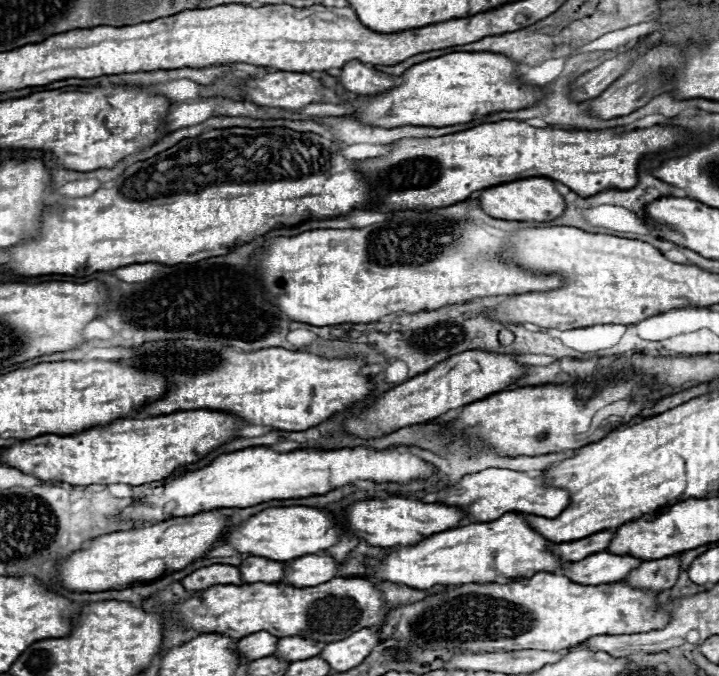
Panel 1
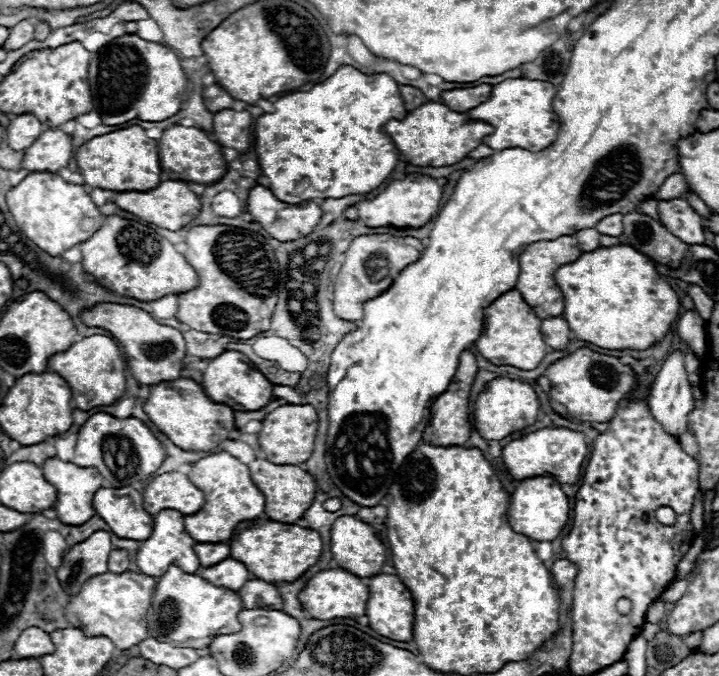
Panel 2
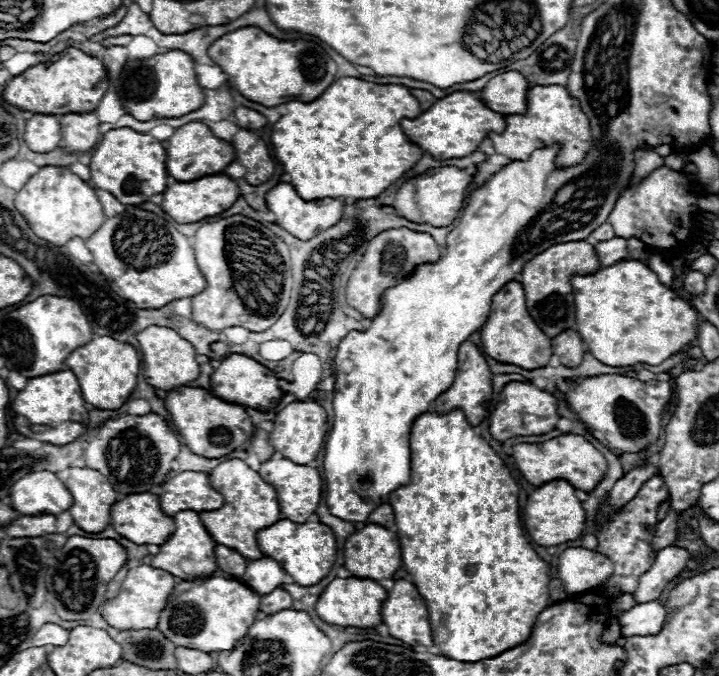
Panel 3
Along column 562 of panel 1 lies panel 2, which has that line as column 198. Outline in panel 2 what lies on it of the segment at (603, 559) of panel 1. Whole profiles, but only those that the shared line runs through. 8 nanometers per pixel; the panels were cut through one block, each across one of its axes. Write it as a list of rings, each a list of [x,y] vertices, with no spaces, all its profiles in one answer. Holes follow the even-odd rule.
[[[226,558],[214,566],[200,566],[198,574],[204,580],[208,580],[210,584],[230,588],[234,592],[236,592],[236,588],[240,588],[240,584],[244,584],[244,580],[252,578],[252,574],[246,570],[246,566],[232,558]]]

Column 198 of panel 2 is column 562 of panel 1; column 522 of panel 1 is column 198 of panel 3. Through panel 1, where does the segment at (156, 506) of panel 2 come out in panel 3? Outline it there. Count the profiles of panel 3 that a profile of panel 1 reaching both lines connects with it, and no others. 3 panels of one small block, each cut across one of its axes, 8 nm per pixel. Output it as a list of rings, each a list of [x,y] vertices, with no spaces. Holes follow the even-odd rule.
[[[180,472],[162,488],[164,492],[158,496],[160,508],[168,516],[180,510],[212,512],[224,504],[224,498],[210,486],[208,474],[204,472]]]

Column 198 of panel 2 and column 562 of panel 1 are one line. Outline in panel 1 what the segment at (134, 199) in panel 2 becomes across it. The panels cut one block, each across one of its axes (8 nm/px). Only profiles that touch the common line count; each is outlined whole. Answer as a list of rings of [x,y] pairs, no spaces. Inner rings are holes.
[[[526,178],[526,180],[514,180],[510,184],[500,184],[494,188],[486,188],[482,196],[478,198],[480,208],[500,220],[534,220],[534,222],[548,222],[564,212],[564,200],[554,190],[554,184],[550,178]]]

